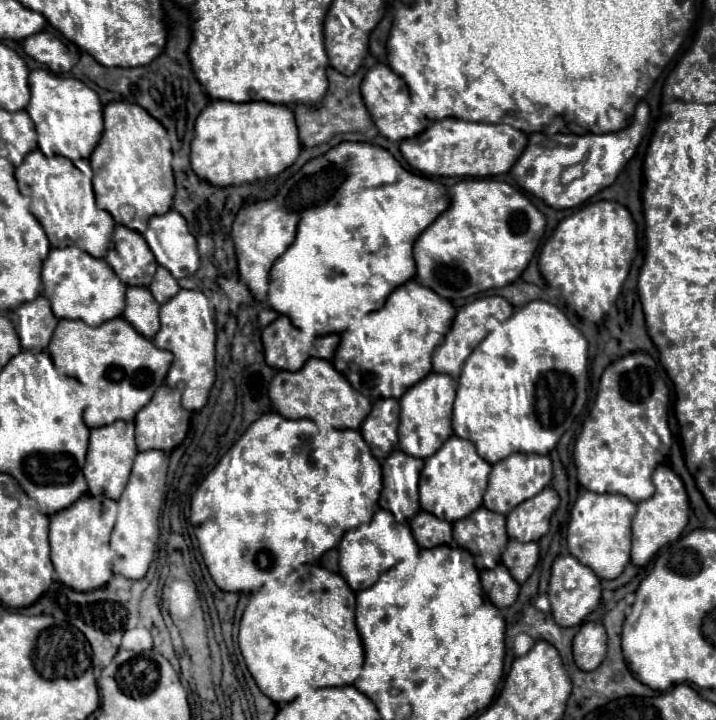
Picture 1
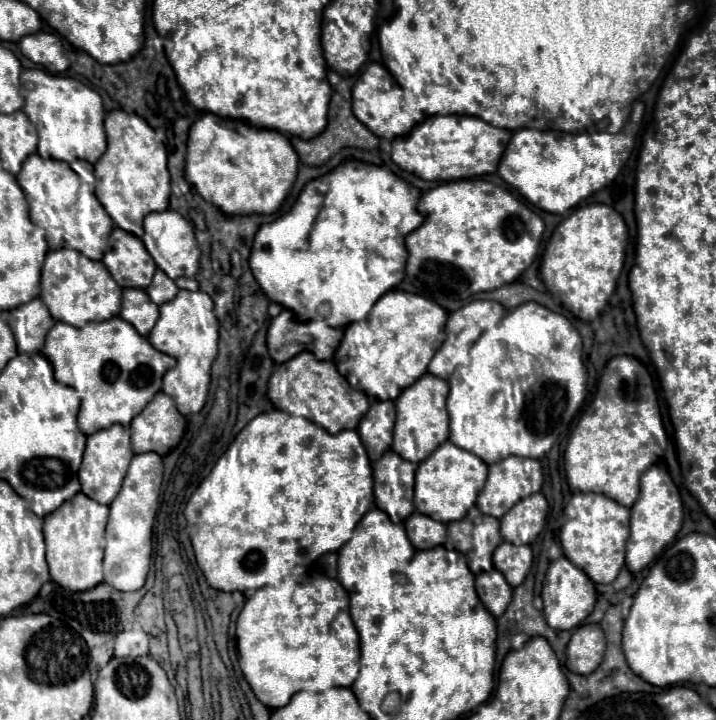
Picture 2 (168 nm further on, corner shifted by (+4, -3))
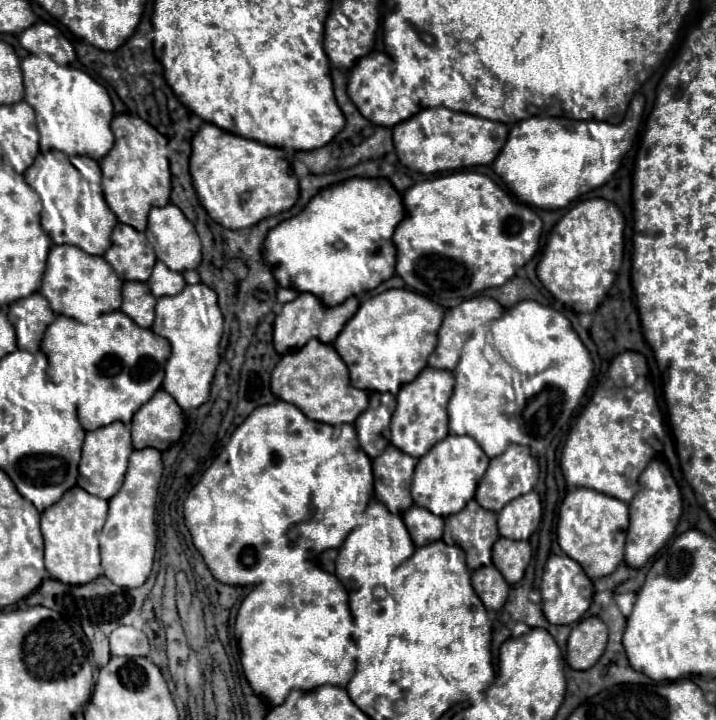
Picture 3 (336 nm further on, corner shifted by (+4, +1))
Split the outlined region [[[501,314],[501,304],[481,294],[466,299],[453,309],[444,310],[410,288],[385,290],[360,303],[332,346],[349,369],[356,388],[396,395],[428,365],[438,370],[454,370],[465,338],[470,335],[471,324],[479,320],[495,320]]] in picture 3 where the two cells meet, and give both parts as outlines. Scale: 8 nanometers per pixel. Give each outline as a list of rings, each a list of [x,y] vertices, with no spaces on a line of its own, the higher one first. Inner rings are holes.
[[[410,288],[385,290],[360,303],[332,346],[349,369],[356,388],[396,395],[428,366],[446,311]]]
[[[476,294],[466,299],[444,314],[443,323],[437,331],[435,351],[428,358],[430,368],[452,371],[457,367],[462,345],[470,335],[471,324],[479,320],[495,320],[503,314],[503,308],[497,300],[489,296]]]

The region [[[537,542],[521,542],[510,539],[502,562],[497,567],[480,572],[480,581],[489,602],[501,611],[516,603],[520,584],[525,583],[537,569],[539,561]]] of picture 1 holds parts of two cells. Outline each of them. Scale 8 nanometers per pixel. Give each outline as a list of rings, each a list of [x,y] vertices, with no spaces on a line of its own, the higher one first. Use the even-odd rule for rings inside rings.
[[[510,539],[502,554],[502,565],[507,567],[509,574],[517,580],[517,583],[523,584],[537,569],[539,551],[537,542]]]
[[[502,562],[497,567],[480,572],[480,581],[489,602],[501,611],[516,603],[520,595],[520,583],[509,574]]]

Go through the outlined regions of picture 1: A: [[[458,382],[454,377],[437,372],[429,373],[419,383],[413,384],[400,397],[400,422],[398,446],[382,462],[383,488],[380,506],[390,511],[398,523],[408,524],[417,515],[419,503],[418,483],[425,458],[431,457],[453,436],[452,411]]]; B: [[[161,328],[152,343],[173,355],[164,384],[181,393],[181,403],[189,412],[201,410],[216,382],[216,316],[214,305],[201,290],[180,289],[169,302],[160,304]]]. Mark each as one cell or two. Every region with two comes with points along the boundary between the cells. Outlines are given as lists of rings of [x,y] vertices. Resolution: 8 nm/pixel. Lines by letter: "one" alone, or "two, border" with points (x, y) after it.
A: two, border (397, 447), (410, 454), (423, 460)
B: one

